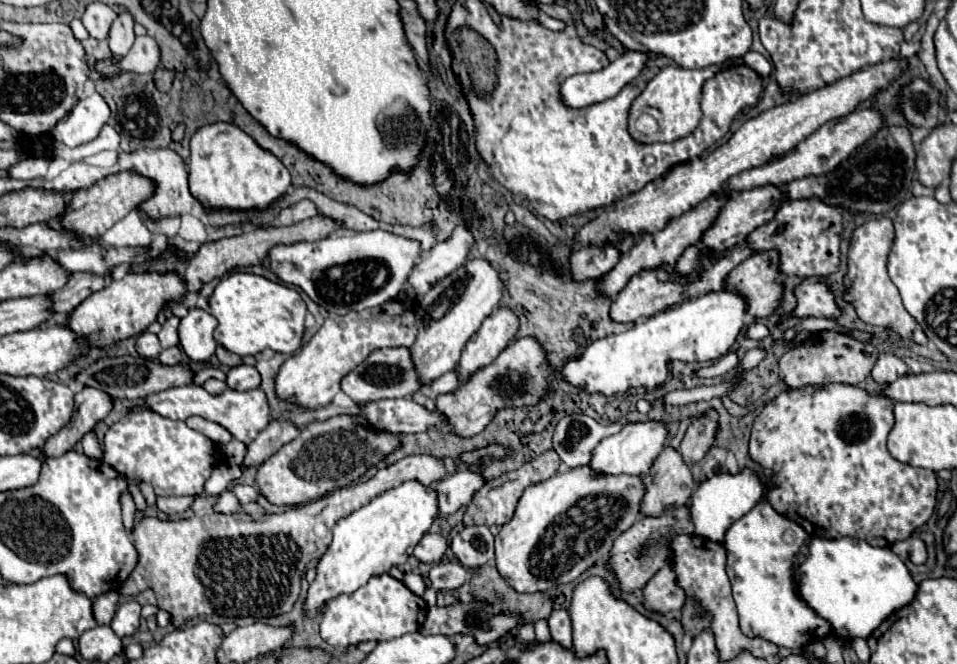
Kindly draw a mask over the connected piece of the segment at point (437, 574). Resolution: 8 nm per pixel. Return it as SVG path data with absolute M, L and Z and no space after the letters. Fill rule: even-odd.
M451 561L437 563L429 571L431 586L426 589L422 597L428 606L434 606L436 604L436 595L439 591L459 589L467 581L467 577L469 577L467 569L463 565L459 565L459 563L451 563Z

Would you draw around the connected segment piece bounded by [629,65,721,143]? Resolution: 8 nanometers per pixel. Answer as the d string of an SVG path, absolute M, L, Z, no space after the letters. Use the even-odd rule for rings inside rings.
M709 65L703 69L681 69L681 67L665 67L661 69L643 89L643 93L631 103L629 109L629 133L637 143L671 143L681 137L687 137L695 131L701 119L701 87L703 83L713 77L721 67ZM641 113L651 113L659 121L659 131L653 135L641 135L635 129L635 121Z

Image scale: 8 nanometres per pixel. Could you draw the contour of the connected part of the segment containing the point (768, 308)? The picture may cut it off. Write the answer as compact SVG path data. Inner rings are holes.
M759 251L735 267L727 283L747 299L747 313L761 319L779 307L785 291L779 275L779 251Z

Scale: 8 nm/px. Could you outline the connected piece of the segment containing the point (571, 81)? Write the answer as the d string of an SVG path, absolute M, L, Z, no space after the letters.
M625 51L617 61L613 61L603 71L573 75L561 87L563 101L569 107L577 109L615 97L627 83L631 83L645 69L647 61L647 53Z

